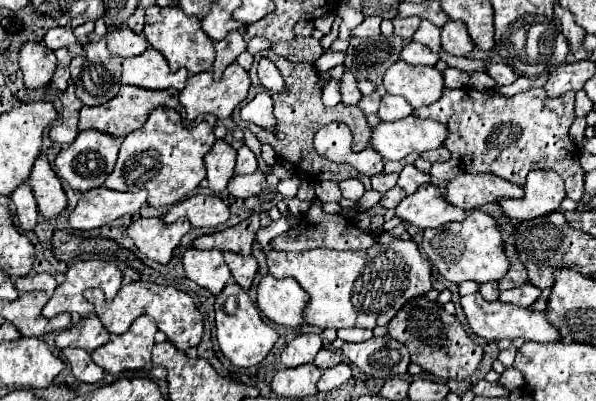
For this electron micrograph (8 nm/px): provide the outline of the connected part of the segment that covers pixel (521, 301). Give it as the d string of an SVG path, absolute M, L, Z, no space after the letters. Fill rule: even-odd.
M522 284L518 288L510 288L500 292L500 300L506 304L514 304L520 308L528 308L536 298L540 296L540 290L532 284Z

